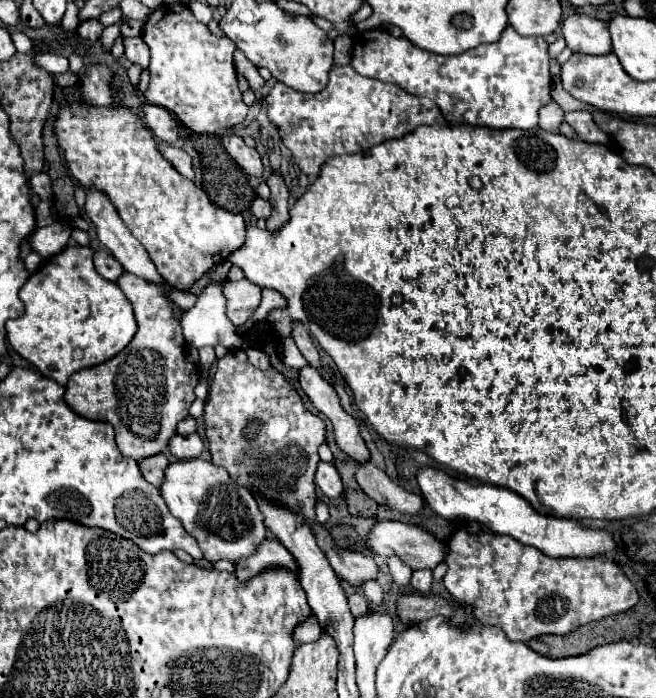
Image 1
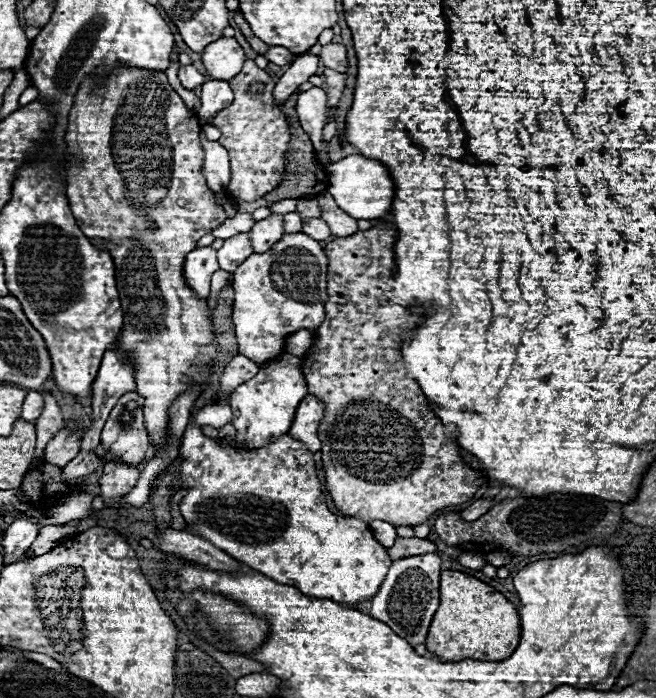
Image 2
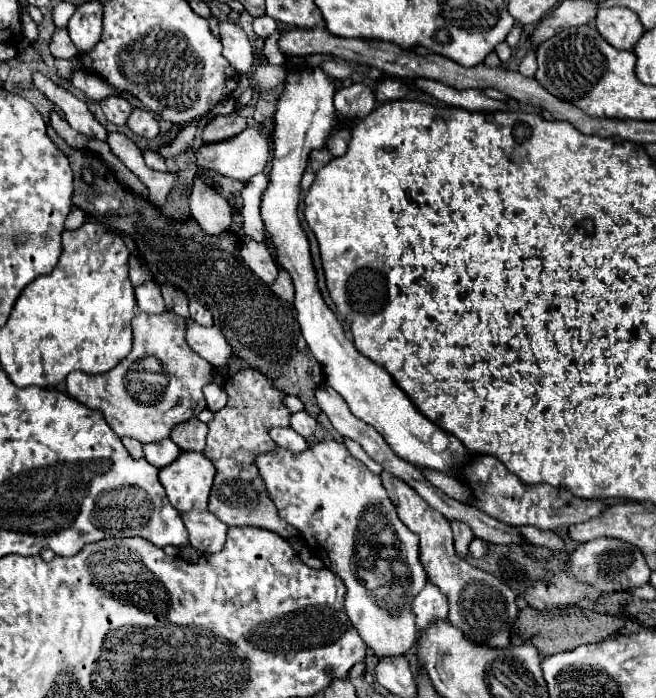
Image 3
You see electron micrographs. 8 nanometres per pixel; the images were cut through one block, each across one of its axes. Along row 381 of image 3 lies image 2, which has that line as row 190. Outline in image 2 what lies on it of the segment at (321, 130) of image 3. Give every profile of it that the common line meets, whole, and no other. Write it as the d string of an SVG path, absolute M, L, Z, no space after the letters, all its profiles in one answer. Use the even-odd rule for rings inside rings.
M352 154L334 164L328 164L326 172L330 180L328 192L334 196L338 208L344 210L348 216L354 216L356 220L374 220L388 214L394 198L394 182L380 162L364 158L360 154Z

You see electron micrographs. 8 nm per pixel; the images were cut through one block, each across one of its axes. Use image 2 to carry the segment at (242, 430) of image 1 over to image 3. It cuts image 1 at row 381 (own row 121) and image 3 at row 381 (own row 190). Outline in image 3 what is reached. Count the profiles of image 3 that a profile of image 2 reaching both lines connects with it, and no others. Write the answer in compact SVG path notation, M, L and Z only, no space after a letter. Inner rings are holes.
M252 368L232 374L224 388L228 392L228 404L216 412L214 420L208 424L210 432L204 448L204 456L216 466L208 510L226 526L258 526L272 530L282 538L294 538L294 528L278 516L278 510L268 498L266 486L254 466L258 454L276 448L268 430L272 426L290 426L290 410L282 404L284 394L276 390L266 376Z

